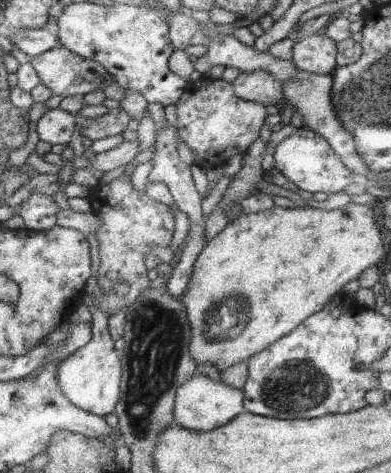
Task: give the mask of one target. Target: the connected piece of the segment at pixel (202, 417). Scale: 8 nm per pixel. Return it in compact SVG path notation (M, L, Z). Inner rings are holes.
M197 372L177 388L174 399L173 418L175 424L193 431L213 430L222 427L241 414L244 409L244 393L232 385L213 381L209 376Z

